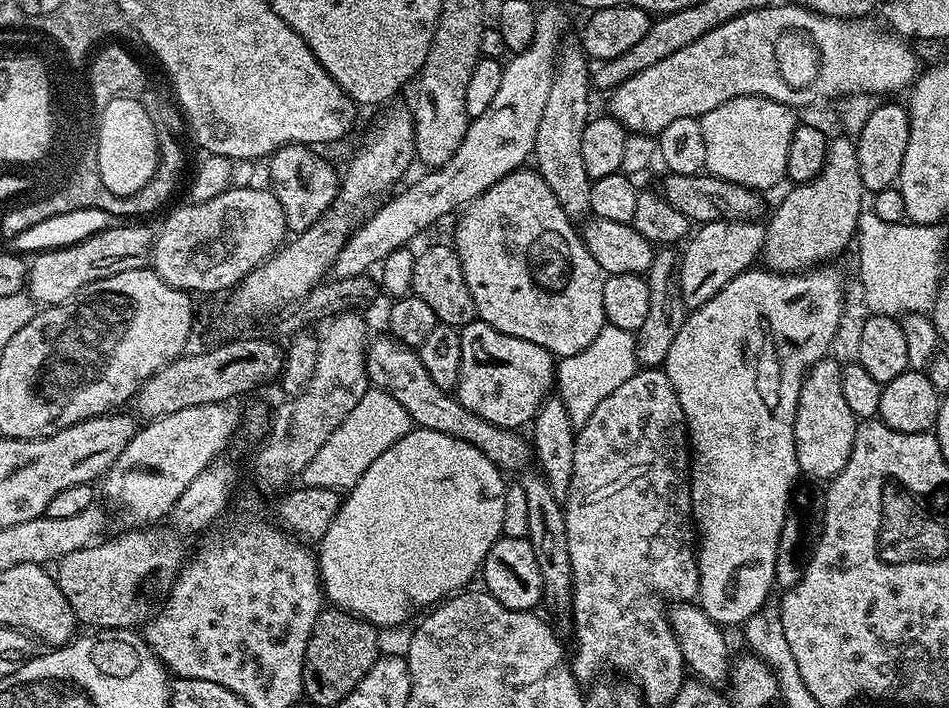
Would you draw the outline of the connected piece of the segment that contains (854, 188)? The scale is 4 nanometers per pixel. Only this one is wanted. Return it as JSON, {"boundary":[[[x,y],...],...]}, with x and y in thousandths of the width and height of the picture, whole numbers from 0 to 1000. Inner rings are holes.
{"boundary":[[[897,191],[874,196],[870,229],[862,246],[848,260],[831,264],[826,284],[818,294],[813,312],[805,325],[803,367],[815,384],[850,384],[852,379],[871,374],[884,356],[895,355],[904,308],[913,294],[908,244],[904,240],[904,212]]]}

